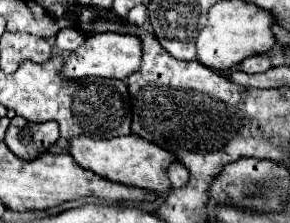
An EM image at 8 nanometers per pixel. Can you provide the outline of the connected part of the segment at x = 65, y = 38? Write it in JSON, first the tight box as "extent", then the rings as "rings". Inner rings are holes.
{"extent":[55,27,87,51],"rings":[[[69,27],[69,29],[63,29],[63,31],[57,33],[55,43],[57,43],[57,47],[59,47],[61,51],[75,51],[85,39],[87,39],[87,37],[85,37],[79,29]]]}

